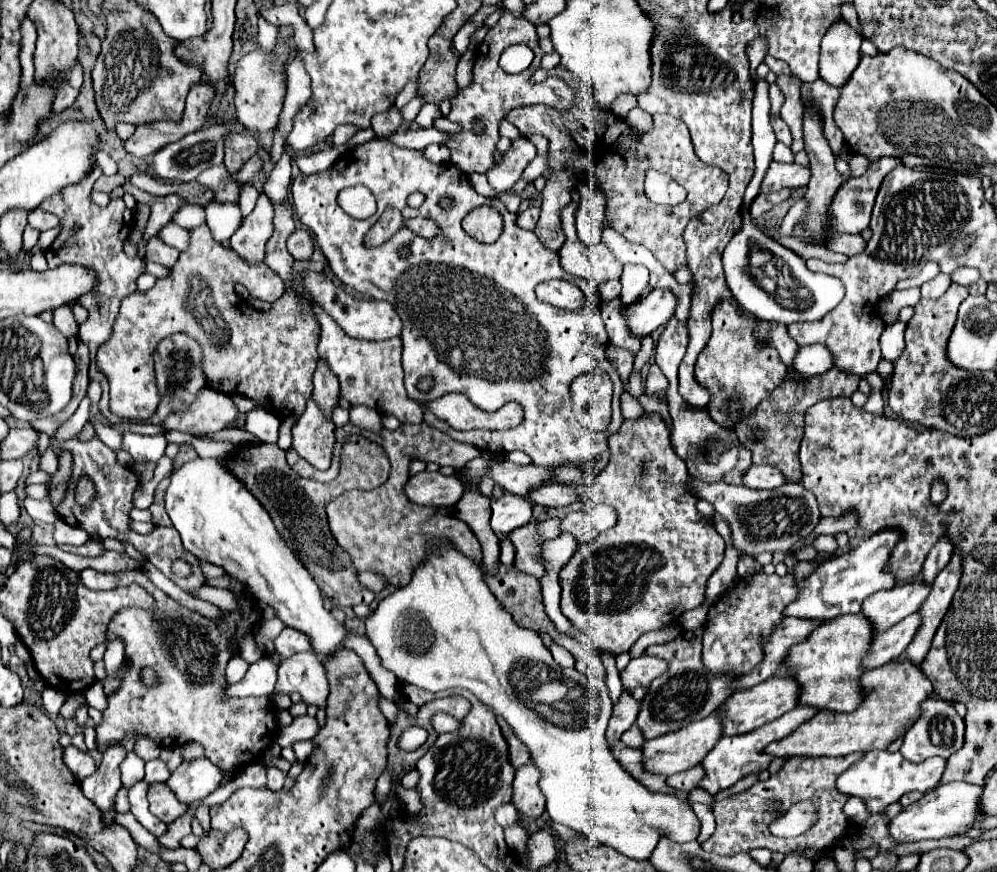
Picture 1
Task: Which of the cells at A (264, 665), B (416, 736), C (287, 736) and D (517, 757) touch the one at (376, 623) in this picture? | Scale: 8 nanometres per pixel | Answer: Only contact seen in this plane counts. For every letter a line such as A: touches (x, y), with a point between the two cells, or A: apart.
A: apart
B: apart
C: apart
D: touches (516, 735)

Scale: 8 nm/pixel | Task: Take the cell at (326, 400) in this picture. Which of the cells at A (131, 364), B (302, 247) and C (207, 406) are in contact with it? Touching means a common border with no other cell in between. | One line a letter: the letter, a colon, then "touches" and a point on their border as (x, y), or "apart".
A: touches (312, 377)
B: apart
C: apart

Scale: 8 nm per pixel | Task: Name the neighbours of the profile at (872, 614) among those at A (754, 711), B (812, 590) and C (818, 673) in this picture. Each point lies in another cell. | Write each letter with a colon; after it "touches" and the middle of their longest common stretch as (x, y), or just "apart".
A: apart
B: touches (874, 593)
C: touches (867, 622)

